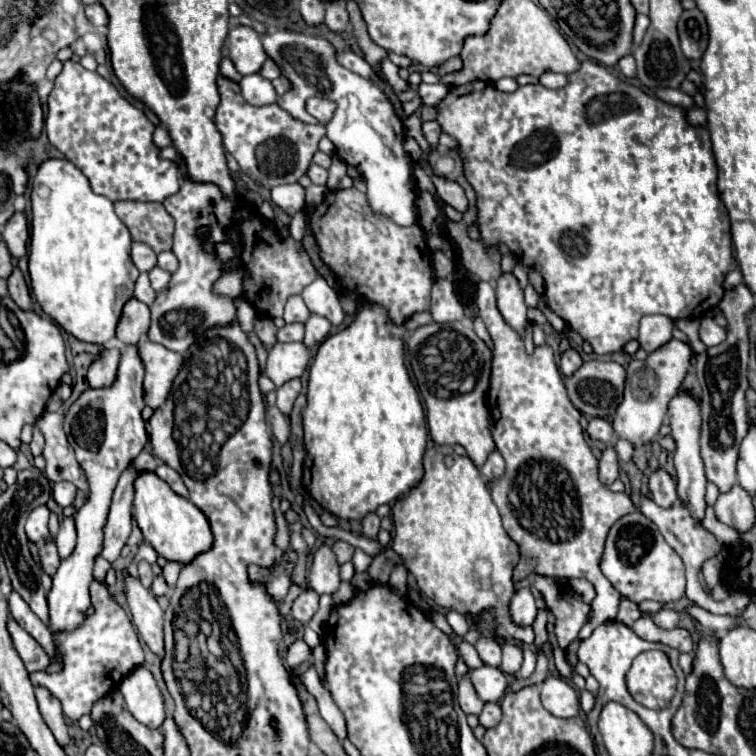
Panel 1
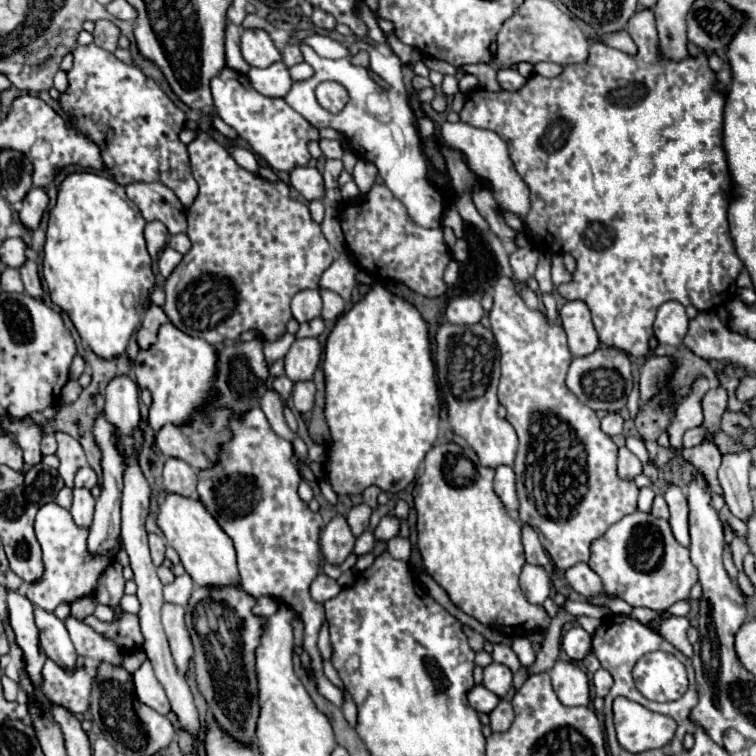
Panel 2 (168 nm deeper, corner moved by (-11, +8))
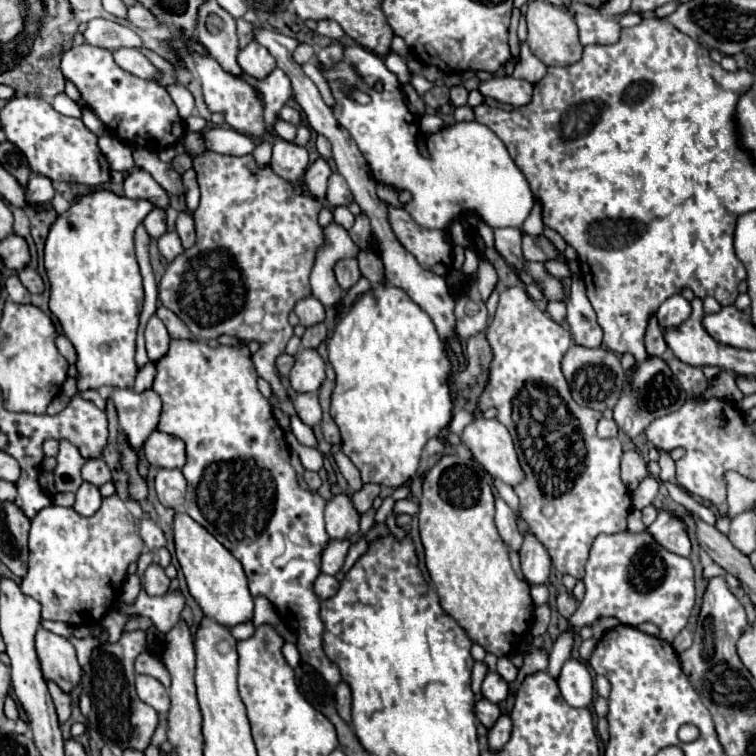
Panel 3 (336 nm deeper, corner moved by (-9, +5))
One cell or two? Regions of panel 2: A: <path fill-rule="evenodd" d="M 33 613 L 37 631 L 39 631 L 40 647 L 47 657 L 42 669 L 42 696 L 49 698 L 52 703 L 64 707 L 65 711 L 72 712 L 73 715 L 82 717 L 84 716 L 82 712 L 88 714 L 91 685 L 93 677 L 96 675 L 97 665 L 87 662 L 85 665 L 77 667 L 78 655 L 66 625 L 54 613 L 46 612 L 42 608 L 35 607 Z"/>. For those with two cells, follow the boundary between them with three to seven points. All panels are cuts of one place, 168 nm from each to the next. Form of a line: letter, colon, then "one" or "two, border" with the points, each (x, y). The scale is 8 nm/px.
A: two, border (47, 659), (52, 659), (65, 669), (74, 669), (76, 666)

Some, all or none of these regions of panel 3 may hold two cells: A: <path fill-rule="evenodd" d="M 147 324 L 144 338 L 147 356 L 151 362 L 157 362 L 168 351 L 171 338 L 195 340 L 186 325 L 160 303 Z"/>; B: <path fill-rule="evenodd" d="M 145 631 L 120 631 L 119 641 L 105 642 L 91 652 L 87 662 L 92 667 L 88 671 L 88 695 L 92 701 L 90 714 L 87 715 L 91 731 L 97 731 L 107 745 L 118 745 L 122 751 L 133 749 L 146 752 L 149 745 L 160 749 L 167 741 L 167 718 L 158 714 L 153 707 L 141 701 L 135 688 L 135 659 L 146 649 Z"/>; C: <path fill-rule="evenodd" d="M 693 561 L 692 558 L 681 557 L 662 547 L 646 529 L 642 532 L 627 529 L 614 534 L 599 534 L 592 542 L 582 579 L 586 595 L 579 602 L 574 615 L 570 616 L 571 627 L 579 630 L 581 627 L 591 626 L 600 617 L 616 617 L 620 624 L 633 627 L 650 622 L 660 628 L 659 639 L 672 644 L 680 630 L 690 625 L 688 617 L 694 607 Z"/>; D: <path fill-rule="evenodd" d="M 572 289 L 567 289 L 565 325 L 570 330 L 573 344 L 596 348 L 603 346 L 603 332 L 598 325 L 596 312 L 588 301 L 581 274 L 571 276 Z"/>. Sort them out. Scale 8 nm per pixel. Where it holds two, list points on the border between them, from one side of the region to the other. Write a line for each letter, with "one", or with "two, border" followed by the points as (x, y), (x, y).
A: two, border (155, 313), (164, 325), (171, 337)
B: two, border (159, 714), (157, 726), (150, 739), (151, 743)
C: one
D: one

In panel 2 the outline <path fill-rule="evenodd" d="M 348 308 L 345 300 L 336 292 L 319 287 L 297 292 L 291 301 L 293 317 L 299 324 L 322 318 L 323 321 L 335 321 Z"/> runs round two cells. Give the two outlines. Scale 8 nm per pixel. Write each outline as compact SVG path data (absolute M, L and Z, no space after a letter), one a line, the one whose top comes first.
M319 287L320 296L323 300L323 310L321 318L323 321L335 321L342 313L345 313L348 308L345 300L342 299L336 292Z
M306 289L297 292L291 301L293 317L299 324L321 318L323 300L319 289Z

